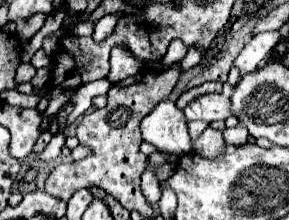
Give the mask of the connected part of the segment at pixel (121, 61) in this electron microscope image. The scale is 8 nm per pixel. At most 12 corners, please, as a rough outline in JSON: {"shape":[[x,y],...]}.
{"shape":[[112,47],[108,81],[118,83],[142,63],[126,47]]}

